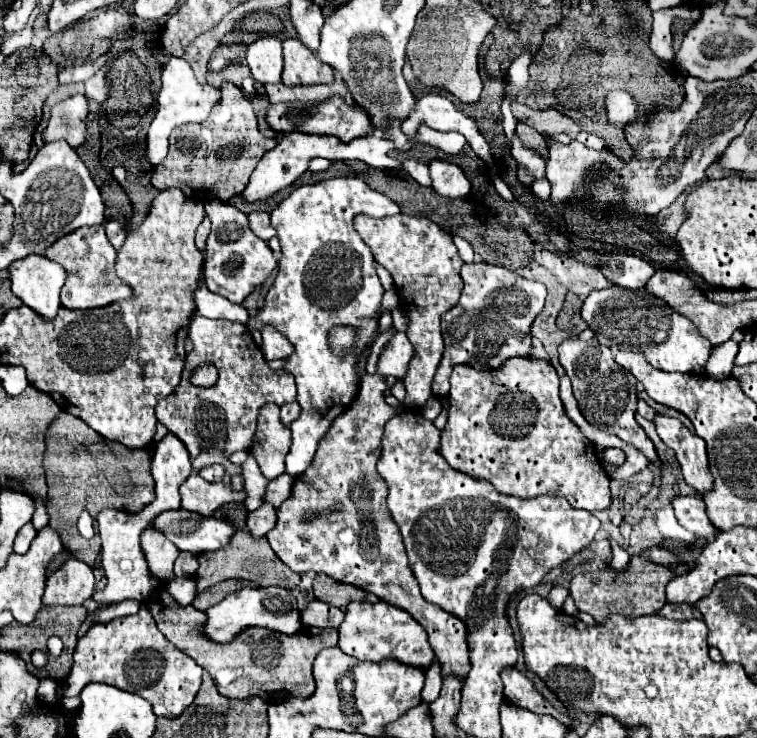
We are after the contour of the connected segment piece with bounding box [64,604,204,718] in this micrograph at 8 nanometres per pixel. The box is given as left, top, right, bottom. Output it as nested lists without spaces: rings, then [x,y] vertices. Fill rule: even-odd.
[[[146,604],[138,614],[130,618],[114,618],[106,626],[92,626],[76,644],[74,666],[64,680],[64,696],[78,696],[90,682],[104,682],[124,692],[138,694],[148,700],[156,716],[176,718],[196,698],[202,684],[202,668],[194,664],[190,656],[174,648],[164,634],[156,628],[156,622]]]

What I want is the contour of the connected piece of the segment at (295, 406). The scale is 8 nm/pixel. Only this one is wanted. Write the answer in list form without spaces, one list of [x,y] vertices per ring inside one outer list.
[[[288,402],[282,406],[282,422],[286,426],[290,426],[292,420],[296,420],[300,416],[300,404],[298,402]]]

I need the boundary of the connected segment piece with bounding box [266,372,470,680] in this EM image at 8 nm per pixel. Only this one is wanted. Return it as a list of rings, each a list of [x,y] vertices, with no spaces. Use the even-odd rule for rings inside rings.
[[[364,374],[360,392],[356,402],[340,416],[334,420],[330,432],[320,440],[318,452],[310,464],[310,468],[294,480],[292,494],[282,506],[276,508],[276,526],[266,534],[272,550],[276,556],[294,572],[324,572],[326,576],[334,578],[336,582],[342,584],[352,584],[358,586],[370,594],[376,594],[382,602],[398,606],[406,610],[426,632],[428,632],[428,642],[436,654],[436,660],[440,662],[442,668],[442,678],[454,676],[454,678],[466,678],[470,672],[470,662],[468,662],[468,644],[466,644],[466,626],[460,622],[456,616],[446,614],[438,610],[438,606],[428,604],[418,588],[418,582],[414,578],[414,572],[408,566],[402,534],[398,530],[398,524],[394,518],[390,518],[390,510],[386,506],[386,480],[378,474],[376,462],[378,454],[382,454],[382,430],[384,424],[402,414],[402,408],[392,408],[384,402],[384,392],[386,392],[386,376],[382,374]],[[342,534],[352,534],[348,540],[342,540]]]

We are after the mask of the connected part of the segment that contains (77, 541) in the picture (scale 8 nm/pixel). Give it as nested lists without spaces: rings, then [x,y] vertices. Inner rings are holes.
[[[62,412],[46,434],[46,454],[44,454],[46,482],[48,482],[48,510],[50,526],[60,532],[64,548],[68,548],[74,558],[94,566],[100,552],[100,538],[86,540],[80,536],[76,522],[84,508],[96,518],[104,508],[116,508],[126,512],[138,512],[154,500],[154,478],[150,474],[150,454],[146,450],[128,450],[126,446],[110,440],[102,440],[94,434],[86,422]]]

